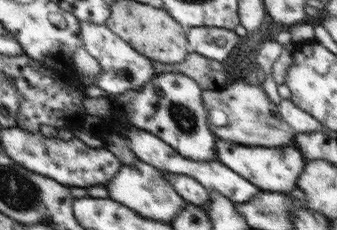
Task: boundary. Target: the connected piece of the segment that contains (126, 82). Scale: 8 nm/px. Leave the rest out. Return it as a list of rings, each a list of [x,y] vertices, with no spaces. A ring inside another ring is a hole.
[[[79,21],[79,23],[83,47],[98,61],[101,68],[100,74],[94,78],[94,84],[104,90],[108,94],[108,98],[112,100],[113,96],[116,97],[127,90],[141,89],[146,82],[150,82],[154,78],[150,60],[146,56],[138,54],[136,50],[132,50],[132,46],[128,46],[125,40],[120,40],[118,35],[106,24],[86,21]]]

